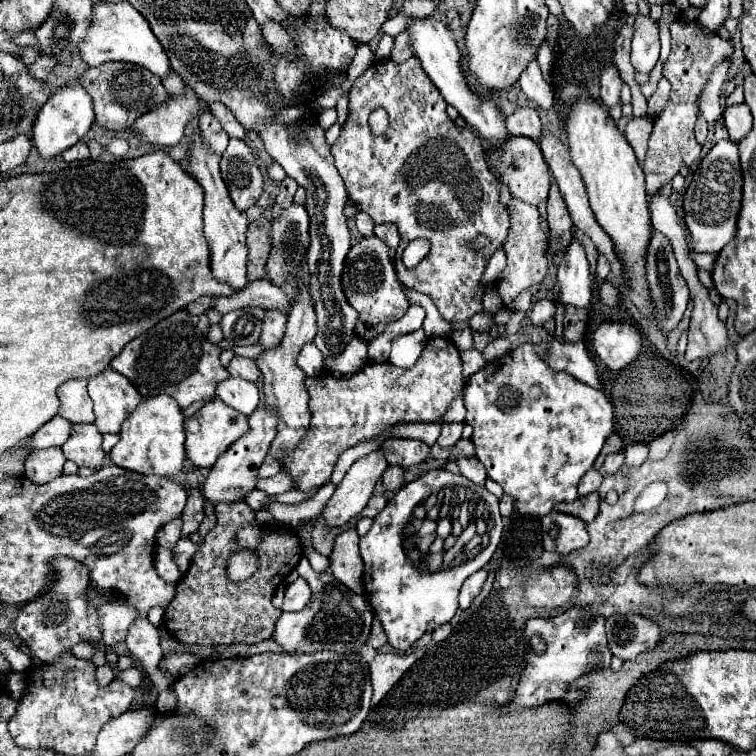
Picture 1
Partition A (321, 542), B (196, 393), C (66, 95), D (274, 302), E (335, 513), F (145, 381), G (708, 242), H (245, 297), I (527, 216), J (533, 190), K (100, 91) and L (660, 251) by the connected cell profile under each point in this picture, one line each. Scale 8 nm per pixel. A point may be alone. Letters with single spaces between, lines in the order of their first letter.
A
B F
C
D H
E
G
I
J
K
L

